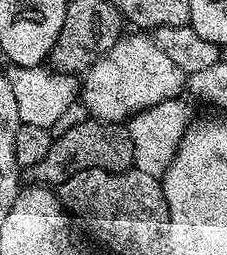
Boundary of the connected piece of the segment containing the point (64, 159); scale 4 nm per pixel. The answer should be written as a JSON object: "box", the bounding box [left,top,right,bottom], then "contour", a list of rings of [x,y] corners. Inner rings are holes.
{"box":[31,118,134,186],"contour":[[[86,118],[78,125],[72,126],[62,137],[53,138],[53,145],[47,150],[47,155],[43,157],[31,170],[36,183],[41,186],[59,186],[71,178],[71,174],[79,174],[79,170],[107,170],[108,172],[127,172],[134,167],[132,142],[128,136],[126,125],[121,122],[111,120],[94,120]]]}

